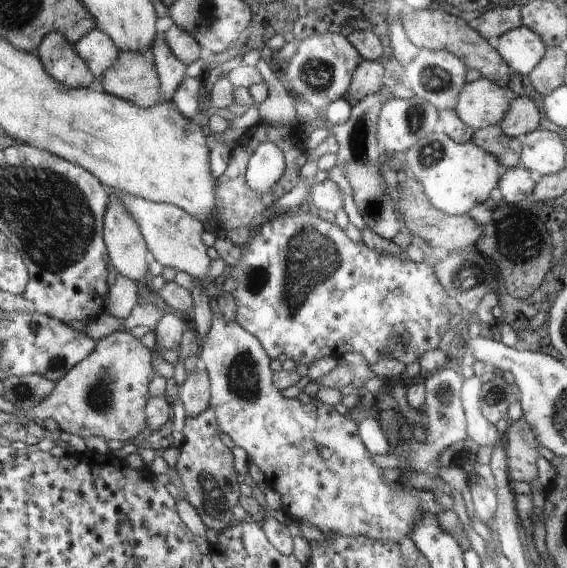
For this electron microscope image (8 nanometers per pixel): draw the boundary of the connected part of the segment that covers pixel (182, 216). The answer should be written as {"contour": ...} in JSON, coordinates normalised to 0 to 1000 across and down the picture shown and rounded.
{"contour":[[[201,333],[192,336],[194,343],[212,347],[212,356],[224,363],[226,373],[245,391],[245,401],[259,426],[259,437],[266,438],[275,461],[293,472],[295,482],[302,484],[312,477],[321,477],[346,493],[360,493],[362,507],[370,507],[369,504],[376,495],[367,493],[363,496],[363,486],[372,477],[374,460],[363,445],[365,433],[360,433],[356,426],[356,408],[363,401],[356,389],[305,359],[277,357],[252,347],[236,349],[219,336]]]}

